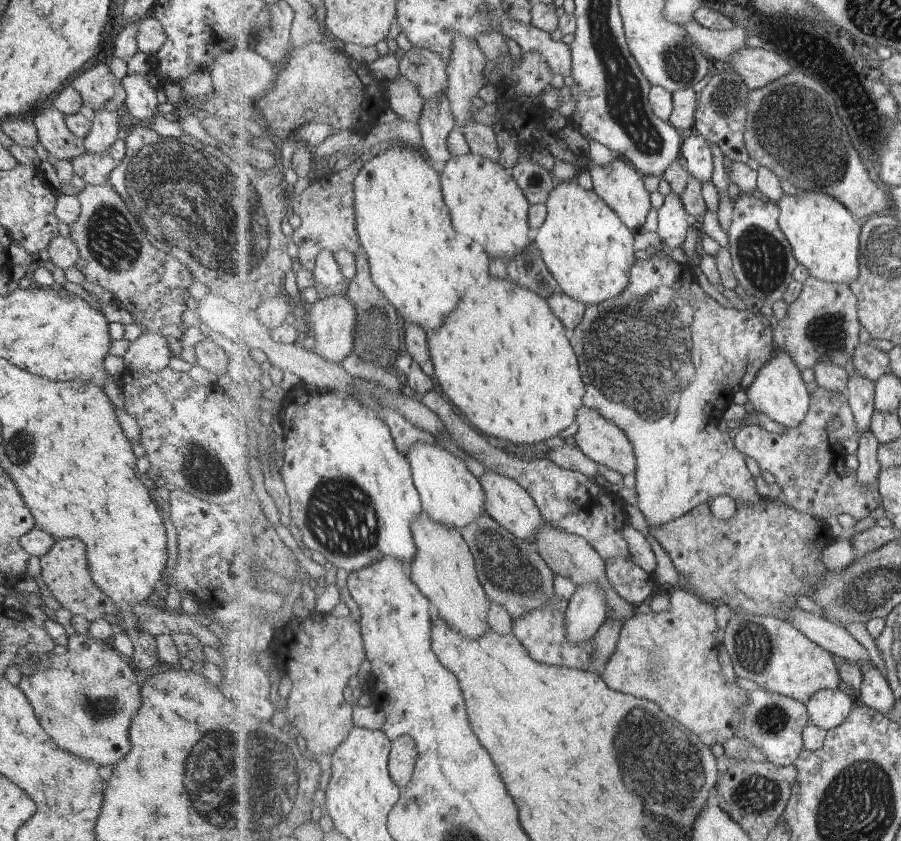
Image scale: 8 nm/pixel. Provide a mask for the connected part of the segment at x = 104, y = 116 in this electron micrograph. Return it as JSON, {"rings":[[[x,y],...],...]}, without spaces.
{"rings":[[[95,109],[89,132],[82,139],[87,153],[107,155],[121,128],[119,110]]]}

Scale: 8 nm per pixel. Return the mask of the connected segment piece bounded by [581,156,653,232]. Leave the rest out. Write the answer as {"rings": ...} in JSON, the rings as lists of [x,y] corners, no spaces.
{"rings":[[[616,156],[616,159],[608,167],[598,166],[592,161],[589,161],[588,164],[581,162],[581,166],[588,167],[594,180],[595,192],[617,212],[621,220],[624,220],[633,232],[641,230],[643,224],[647,222],[651,208],[653,208],[651,198],[649,198],[649,190],[645,188],[645,182],[643,182],[643,173],[637,170],[631,161],[621,156]]]}

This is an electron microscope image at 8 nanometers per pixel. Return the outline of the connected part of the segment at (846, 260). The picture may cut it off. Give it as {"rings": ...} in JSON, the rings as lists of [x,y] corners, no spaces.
{"rings":[[[799,190],[795,196],[785,193],[777,204],[781,230],[788,236],[797,260],[809,269],[811,276],[847,284],[860,278],[861,226],[845,204],[826,192]]]}

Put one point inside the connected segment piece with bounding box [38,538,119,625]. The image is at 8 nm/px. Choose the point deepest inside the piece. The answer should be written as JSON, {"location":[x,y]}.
{"location":[64,574]}

